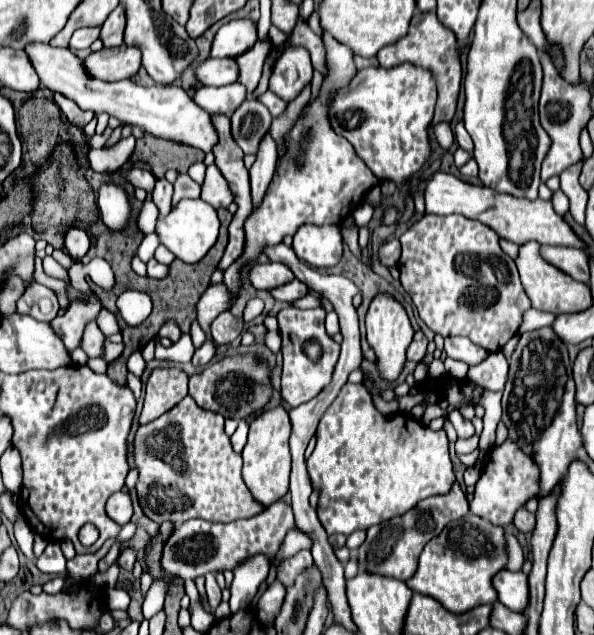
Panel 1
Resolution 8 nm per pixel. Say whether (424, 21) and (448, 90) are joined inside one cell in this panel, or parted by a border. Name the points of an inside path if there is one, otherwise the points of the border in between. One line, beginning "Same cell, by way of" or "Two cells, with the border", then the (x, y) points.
Same cell, by way of (430, 56)

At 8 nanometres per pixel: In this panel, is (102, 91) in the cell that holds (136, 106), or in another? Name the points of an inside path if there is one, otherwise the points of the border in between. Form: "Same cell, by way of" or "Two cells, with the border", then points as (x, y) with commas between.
Same cell, by way of (120, 99)

